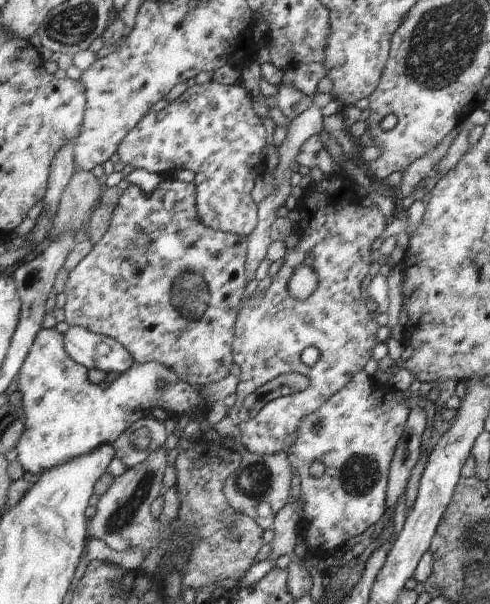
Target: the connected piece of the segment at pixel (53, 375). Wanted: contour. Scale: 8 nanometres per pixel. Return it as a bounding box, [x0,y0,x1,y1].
[16,328,201,475]

